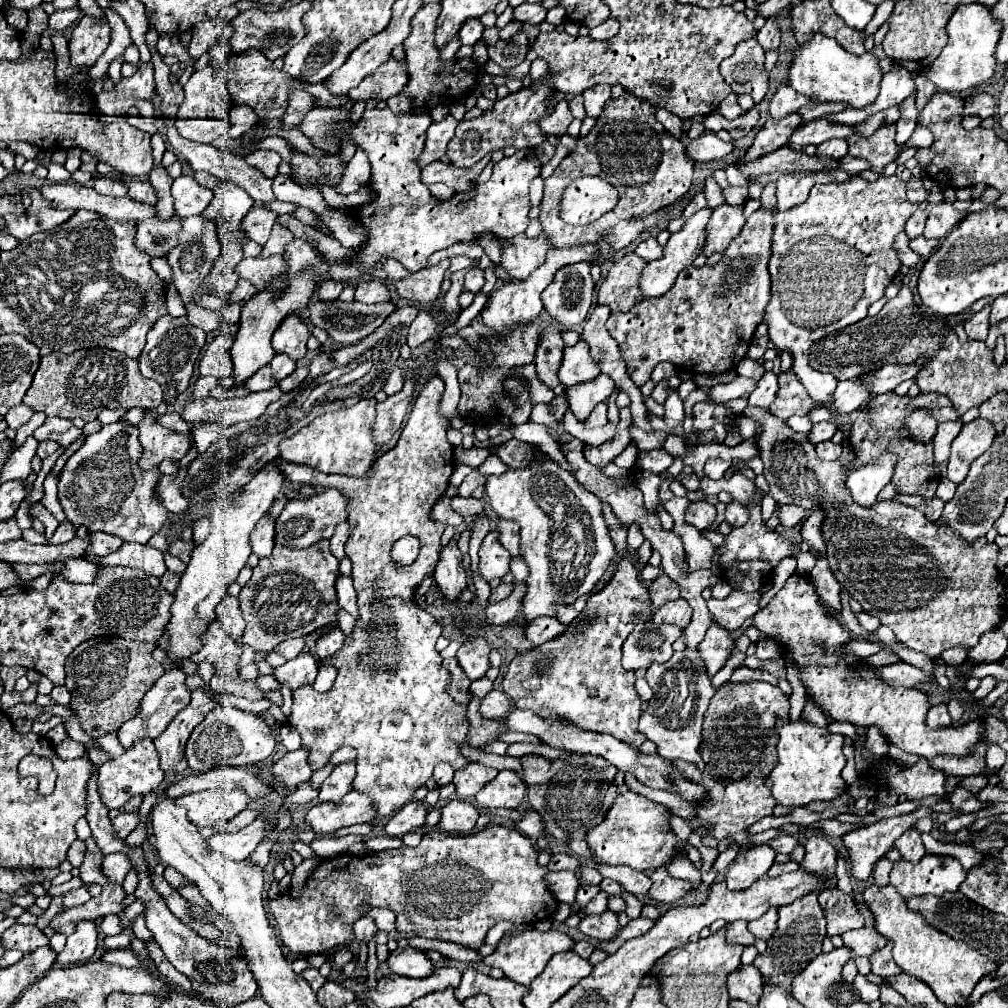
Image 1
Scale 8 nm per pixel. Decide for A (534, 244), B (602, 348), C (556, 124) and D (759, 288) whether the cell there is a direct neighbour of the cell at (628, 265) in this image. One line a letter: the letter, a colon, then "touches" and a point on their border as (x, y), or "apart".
A: apart
B: touches (606, 306)
C: apart
D: touches (628, 309)

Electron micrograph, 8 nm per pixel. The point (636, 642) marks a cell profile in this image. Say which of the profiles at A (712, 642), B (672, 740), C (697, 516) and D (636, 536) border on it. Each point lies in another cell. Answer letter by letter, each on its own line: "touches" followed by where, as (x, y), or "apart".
A: apart
B: touches (661, 663)
C: apart
D: apart

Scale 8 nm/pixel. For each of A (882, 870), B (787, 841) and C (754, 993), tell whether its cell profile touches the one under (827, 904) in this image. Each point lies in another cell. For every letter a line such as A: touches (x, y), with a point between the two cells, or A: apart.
A: apart
B: apart
C: apart

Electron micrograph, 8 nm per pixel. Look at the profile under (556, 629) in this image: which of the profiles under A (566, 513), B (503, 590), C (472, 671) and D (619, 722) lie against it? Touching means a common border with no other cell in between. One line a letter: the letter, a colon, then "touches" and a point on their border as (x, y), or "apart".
A: touches (537, 618)
B: apart
C: apart
D: touches (553, 639)

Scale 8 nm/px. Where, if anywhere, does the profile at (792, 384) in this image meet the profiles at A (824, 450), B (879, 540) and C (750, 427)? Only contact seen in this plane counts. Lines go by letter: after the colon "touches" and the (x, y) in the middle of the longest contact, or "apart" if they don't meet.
A: apart
B: touches (776, 415)
C: apart

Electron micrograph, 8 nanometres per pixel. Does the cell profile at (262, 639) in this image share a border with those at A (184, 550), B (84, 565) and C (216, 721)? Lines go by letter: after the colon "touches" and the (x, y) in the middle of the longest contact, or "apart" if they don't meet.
A: apart
B: apart
C: apart

